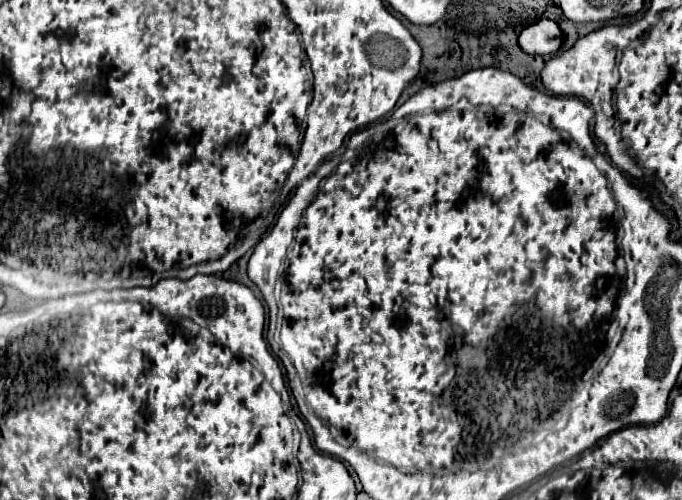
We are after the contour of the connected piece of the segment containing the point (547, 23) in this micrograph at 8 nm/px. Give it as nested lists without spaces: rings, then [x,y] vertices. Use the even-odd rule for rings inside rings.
[[[540,19],[520,33],[520,47],[532,55],[554,55],[562,47],[562,29],[556,21]]]

